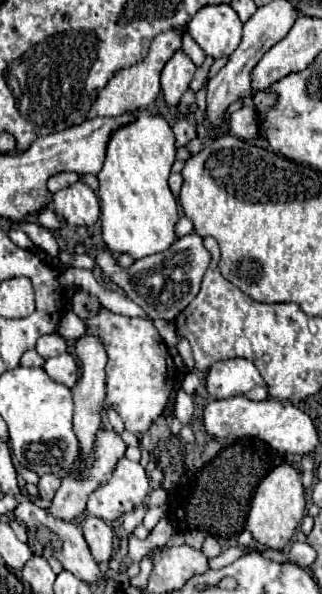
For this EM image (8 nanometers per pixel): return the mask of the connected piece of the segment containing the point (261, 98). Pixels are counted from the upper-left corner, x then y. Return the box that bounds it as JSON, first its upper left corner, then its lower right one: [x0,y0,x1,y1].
[251,92,275,114]

